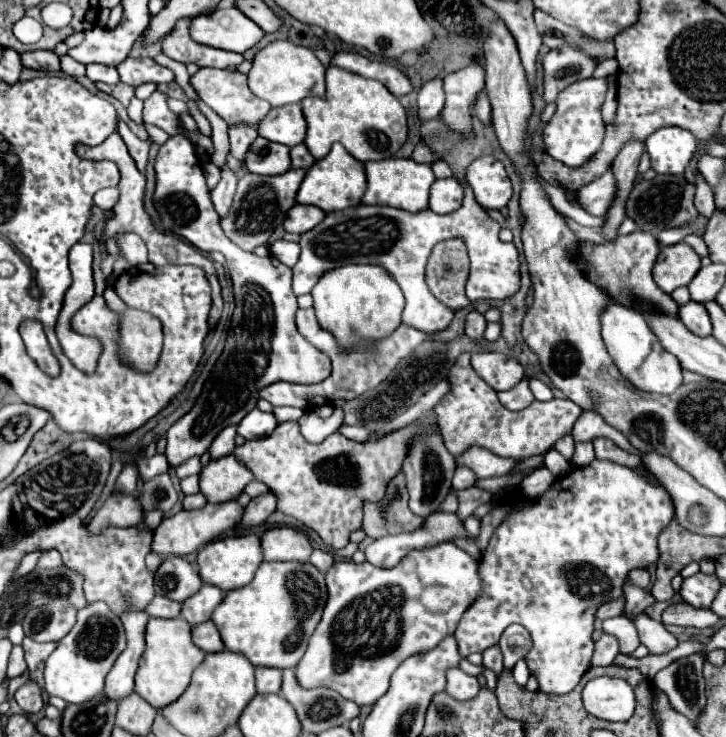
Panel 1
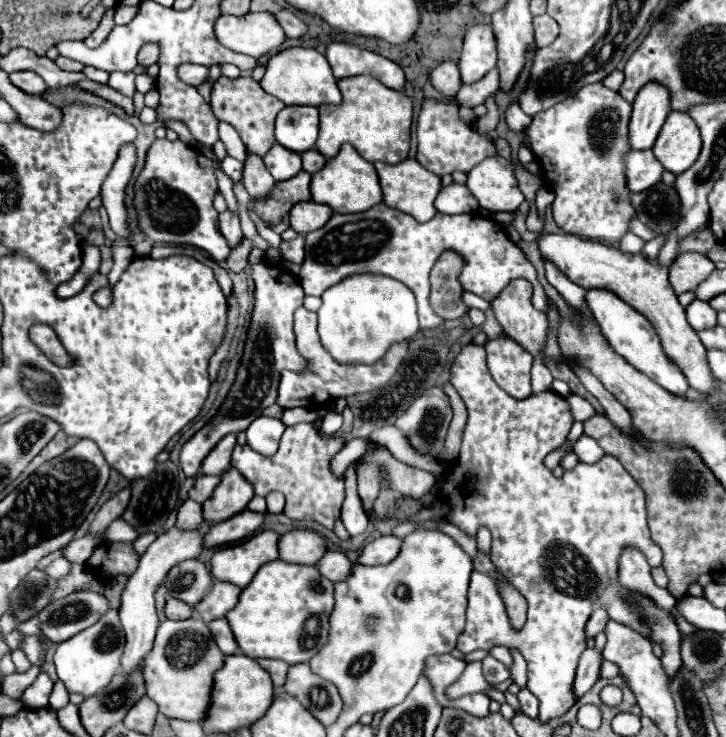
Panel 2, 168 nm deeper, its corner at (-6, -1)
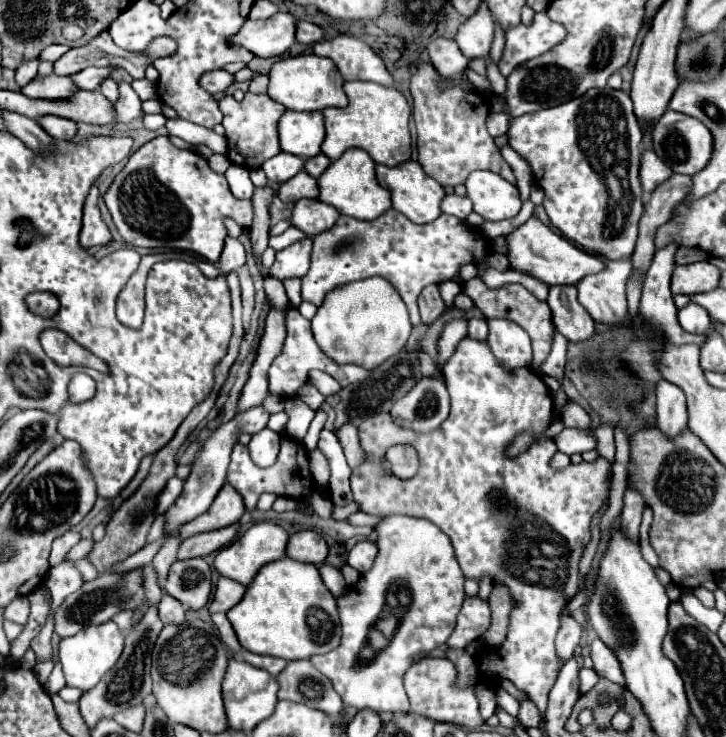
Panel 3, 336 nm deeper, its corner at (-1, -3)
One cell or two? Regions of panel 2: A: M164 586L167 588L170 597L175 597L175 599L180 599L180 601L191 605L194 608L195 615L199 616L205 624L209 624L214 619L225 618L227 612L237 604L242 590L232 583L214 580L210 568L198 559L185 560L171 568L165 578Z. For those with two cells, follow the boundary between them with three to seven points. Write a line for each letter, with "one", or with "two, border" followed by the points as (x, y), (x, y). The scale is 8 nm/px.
A: two, border (214, 580), (208, 591), (194, 607)

